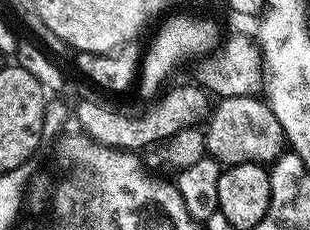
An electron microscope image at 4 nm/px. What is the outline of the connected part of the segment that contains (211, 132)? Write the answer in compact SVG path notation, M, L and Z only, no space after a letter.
M261 96L224 97L213 106L205 122L206 151L219 165L229 167L245 161L273 163L287 148L286 136L280 127L280 119L272 115Z

